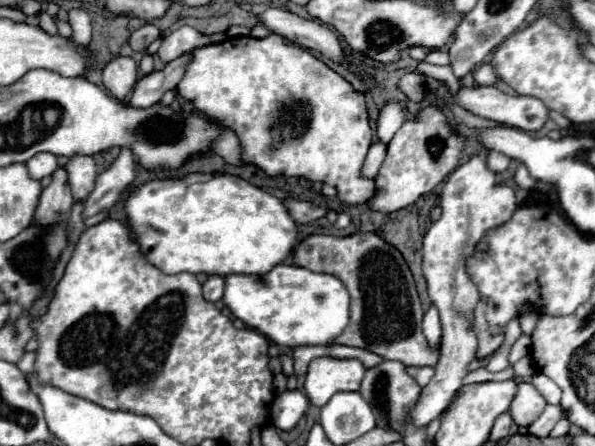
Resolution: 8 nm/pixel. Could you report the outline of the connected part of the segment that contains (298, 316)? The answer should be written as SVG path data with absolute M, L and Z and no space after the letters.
M285 263L275 265L265 275L227 275L223 303L247 327L261 331L271 341L285 347L327 345L333 337L337 337L349 325L349 295L345 285L337 277L325 275L325 273L313 273L309 269L285 265Z

